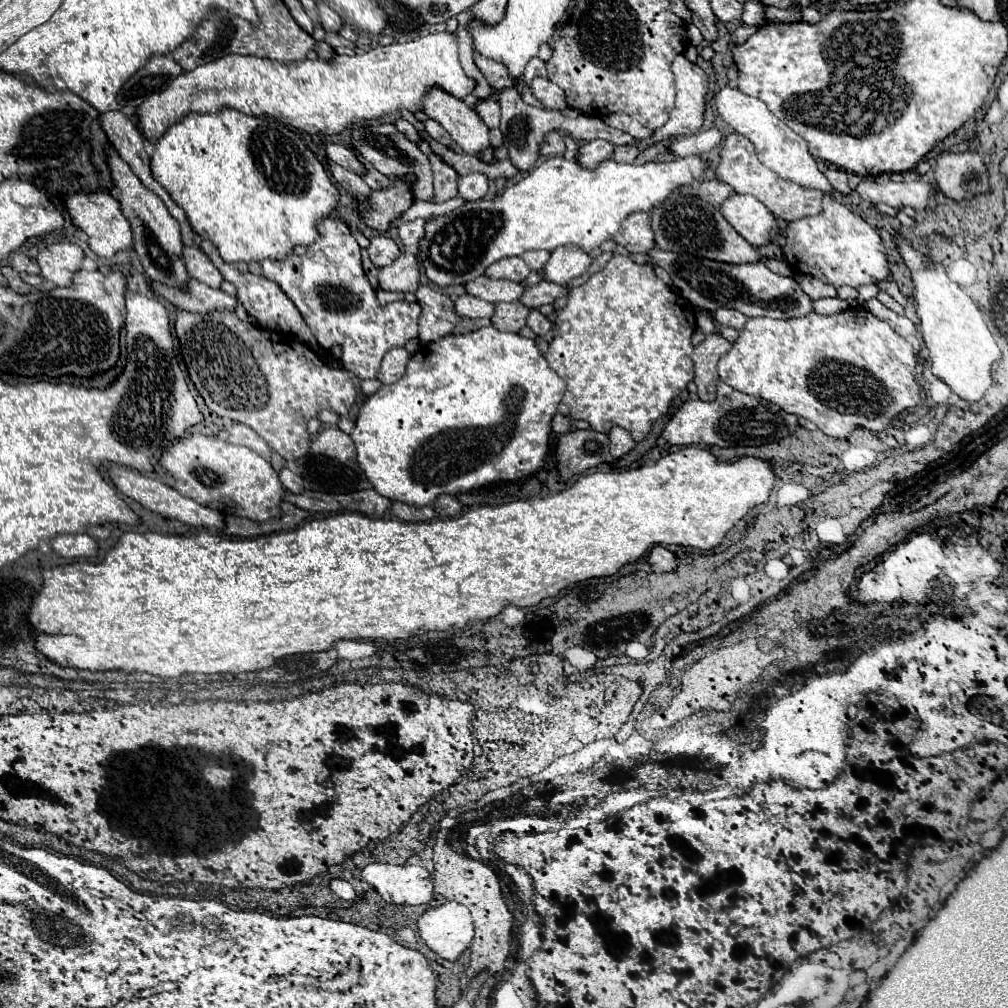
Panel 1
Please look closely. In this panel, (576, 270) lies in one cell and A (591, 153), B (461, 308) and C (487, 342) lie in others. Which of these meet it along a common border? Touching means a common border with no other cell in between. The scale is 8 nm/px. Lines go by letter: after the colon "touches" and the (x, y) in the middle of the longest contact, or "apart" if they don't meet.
A: apart
B: apart
C: apart

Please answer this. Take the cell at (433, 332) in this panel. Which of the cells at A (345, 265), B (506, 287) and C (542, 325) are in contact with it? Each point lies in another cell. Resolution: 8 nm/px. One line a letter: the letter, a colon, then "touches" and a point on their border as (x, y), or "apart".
A: touches (418, 318)
B: apart
C: apart

